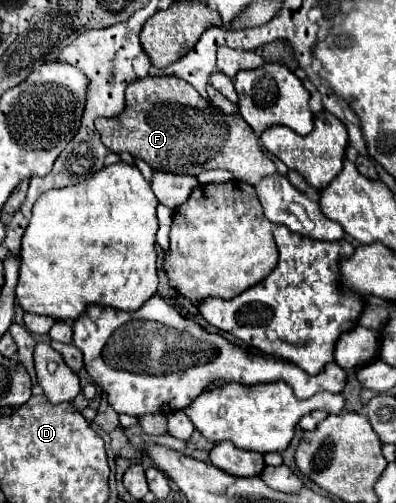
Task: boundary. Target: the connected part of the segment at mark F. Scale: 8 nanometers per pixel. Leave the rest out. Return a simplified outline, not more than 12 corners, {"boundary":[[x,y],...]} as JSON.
{"boundary":[[137,79],[101,143],[155,171],[277,171],[241,115],[183,79]]}

